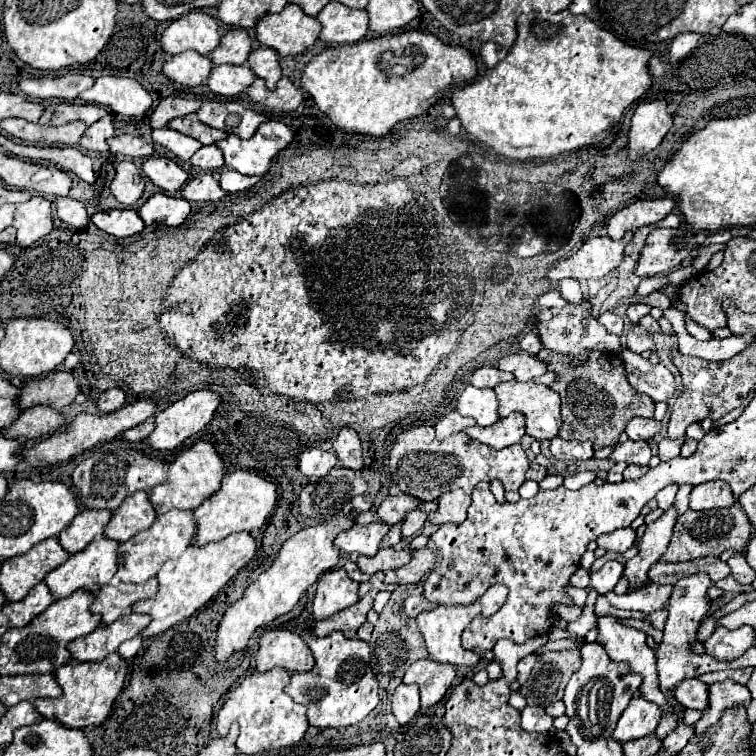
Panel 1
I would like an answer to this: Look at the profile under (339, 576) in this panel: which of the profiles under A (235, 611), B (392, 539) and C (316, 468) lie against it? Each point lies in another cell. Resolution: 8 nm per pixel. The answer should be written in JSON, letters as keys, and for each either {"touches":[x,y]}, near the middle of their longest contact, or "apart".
{"A":{"touches":[323,573]},"B":"apart","C":"apart"}

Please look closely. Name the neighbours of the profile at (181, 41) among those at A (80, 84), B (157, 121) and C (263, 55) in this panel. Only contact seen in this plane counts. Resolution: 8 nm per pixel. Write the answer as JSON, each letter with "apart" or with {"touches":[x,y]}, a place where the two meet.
{"A":"apart","B":"apart","C":"apart"}

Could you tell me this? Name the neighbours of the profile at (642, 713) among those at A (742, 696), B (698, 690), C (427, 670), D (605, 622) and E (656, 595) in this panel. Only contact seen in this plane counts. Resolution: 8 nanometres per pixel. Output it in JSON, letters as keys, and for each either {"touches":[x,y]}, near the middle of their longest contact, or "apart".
{"A":"apart","B":"apart","C":"apart","D":{"touches":[651,701]},"E":"apart"}

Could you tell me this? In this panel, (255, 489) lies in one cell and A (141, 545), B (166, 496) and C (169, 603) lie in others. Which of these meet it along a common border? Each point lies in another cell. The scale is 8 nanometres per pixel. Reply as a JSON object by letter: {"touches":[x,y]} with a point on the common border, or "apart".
{"A":{"touches":[195,527]},"B":{"touches":[212,493]},"C":{"touches":[220,539]}}

